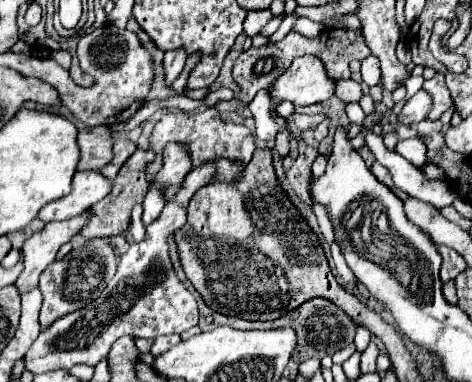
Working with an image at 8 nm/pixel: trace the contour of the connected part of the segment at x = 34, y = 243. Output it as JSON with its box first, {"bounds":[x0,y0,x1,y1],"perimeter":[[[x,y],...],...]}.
{"bounds":[16,213,88,295],"perimeter":[[[82,213],[80,217],[74,217],[74,219],[48,223],[42,231],[34,233],[22,245],[24,269],[16,279],[16,287],[18,287],[20,295],[38,285],[38,277],[40,277],[42,269],[46,269],[56,259],[56,253],[64,243],[68,243],[72,237],[76,237],[76,233],[78,233],[78,229],[82,229],[84,221],[88,221],[88,213]]]}

